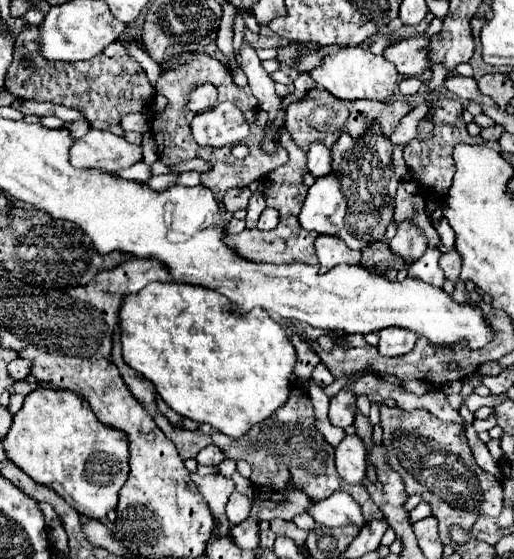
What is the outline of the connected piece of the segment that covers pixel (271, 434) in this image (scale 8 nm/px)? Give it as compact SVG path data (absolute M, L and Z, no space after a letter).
M120 332L114 334L112 362L118 366L120 376L124 378L124 382L126 382L128 390L134 394L134 398L138 398L138 402L142 402L142 406L154 416L154 422L166 434L166 438L176 444L178 454L180 454L182 460L194 458L208 444L216 444L218 448L222 448L226 458L232 458L232 460L242 458L242 460L250 462L250 466L252 466L250 482L256 488L268 486L274 492L282 492L282 490L286 492L286 490L294 490L296 488L296 490L302 490L314 502L318 502L322 498L328 498L334 492L344 490L344 492L348 492L360 504L366 522L382 520L384 518L382 512L378 510L378 506L372 502L372 498L370 498L370 494L368 494L364 484L348 484L348 482L342 482L342 478L338 476L336 466L334 466L334 448L318 432L312 400L310 400L308 394L300 392L300 386L298 386L298 382L294 378L290 380L290 398L270 418L266 418L266 422L260 422L258 426L250 428L246 432L246 438L238 438L238 442L234 442L234 438L226 438L226 434L222 434L222 432L202 434L200 430L188 432L188 430L182 430L182 428L174 428L164 416L160 416L158 408L154 406L154 402L156 402L154 384L150 384L146 378L142 378L142 374L136 374L122 360L122 354L120 354Z

